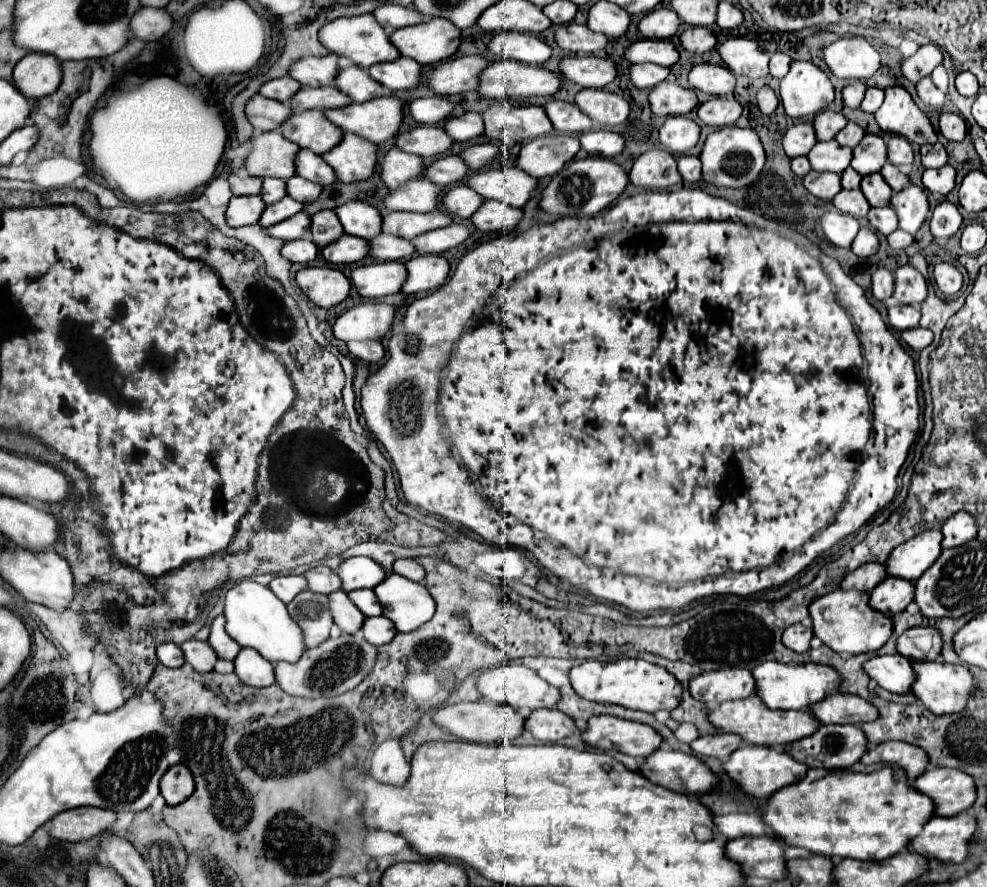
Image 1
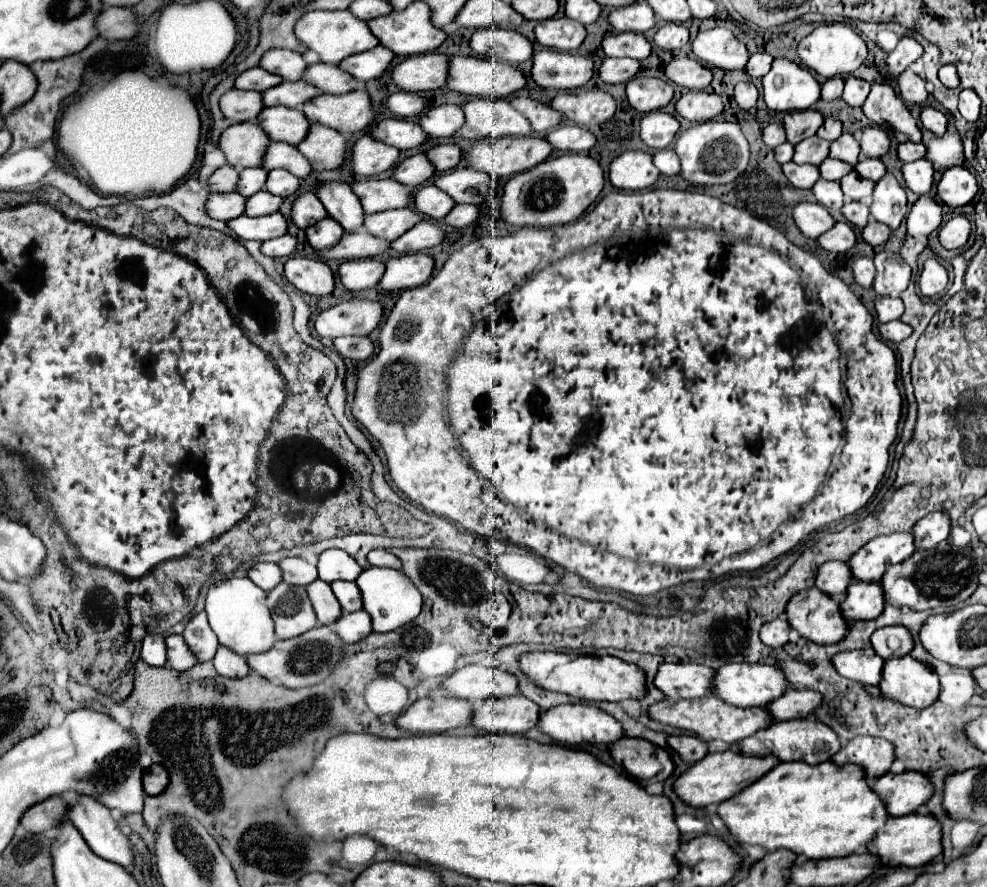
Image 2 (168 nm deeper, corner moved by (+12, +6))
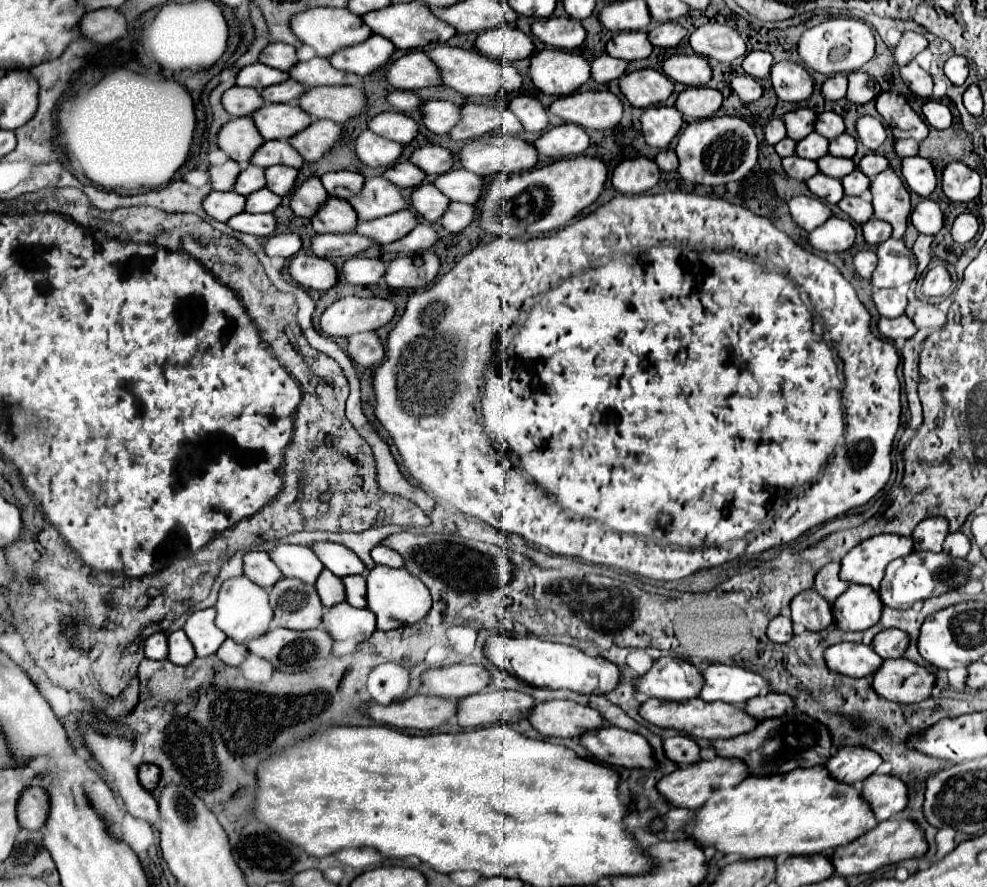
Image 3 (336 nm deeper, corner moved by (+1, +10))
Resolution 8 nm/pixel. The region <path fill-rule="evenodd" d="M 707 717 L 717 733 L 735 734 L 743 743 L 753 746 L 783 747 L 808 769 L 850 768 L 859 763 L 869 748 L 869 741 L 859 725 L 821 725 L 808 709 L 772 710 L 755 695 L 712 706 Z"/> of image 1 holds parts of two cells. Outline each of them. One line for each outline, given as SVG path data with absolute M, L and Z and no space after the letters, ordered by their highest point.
M755 695L712 706L707 717L717 733L735 734L742 738L743 743L753 746L783 747L783 745L789 745L790 742L809 737L821 726L808 709L772 710Z
M821 725L816 729L814 734L802 738L801 741L790 742L789 745L783 745L783 748L794 760L806 765L808 769L843 769L850 768L854 764L859 763L860 759L862 759L862 755L864 755L869 748L868 742L863 729L861 729L859 725Z

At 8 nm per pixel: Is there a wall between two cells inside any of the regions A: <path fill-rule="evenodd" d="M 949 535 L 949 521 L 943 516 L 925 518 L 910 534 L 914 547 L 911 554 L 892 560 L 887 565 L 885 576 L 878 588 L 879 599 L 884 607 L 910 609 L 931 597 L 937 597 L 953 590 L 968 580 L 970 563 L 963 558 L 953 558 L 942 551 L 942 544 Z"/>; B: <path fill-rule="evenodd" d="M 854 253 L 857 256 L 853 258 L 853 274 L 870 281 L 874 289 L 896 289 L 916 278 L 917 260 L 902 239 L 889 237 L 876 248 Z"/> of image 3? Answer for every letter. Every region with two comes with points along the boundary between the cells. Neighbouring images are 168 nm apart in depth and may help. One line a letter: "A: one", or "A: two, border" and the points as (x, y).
A: two, border (913, 551), (927, 550), (941, 551)
B: two, border (875, 248), (877, 263), (869, 277), (870, 280)

